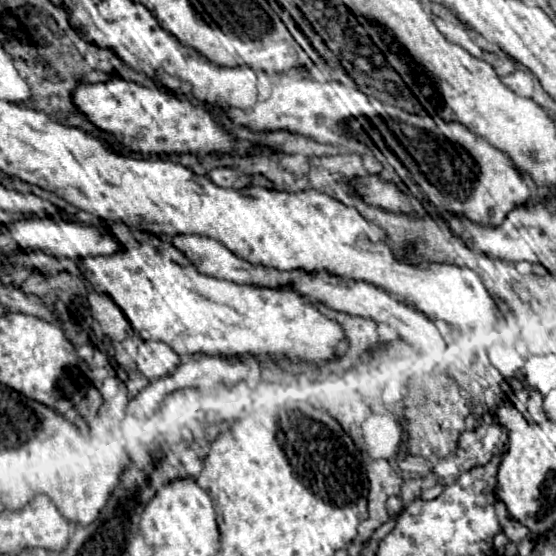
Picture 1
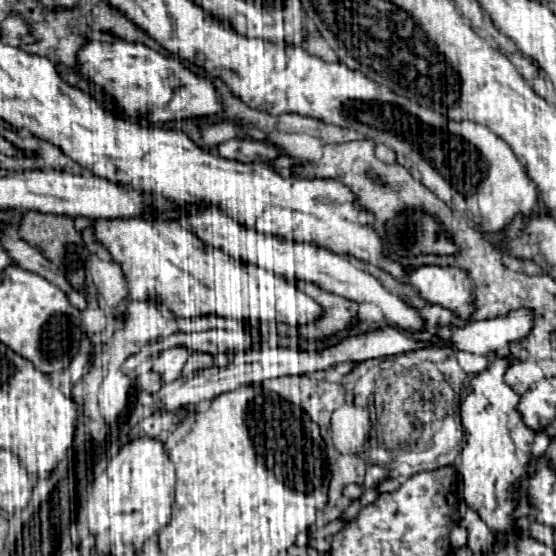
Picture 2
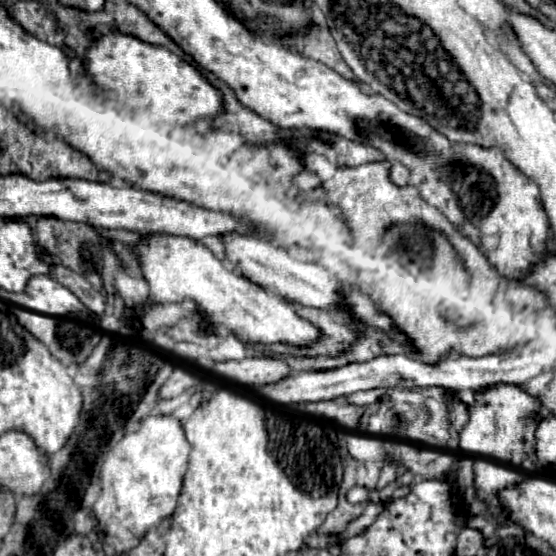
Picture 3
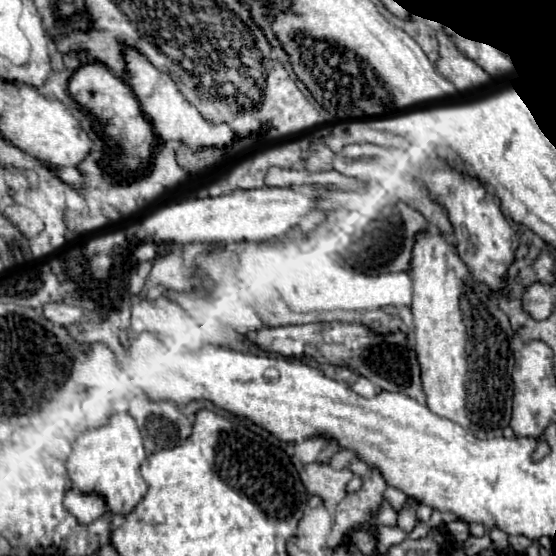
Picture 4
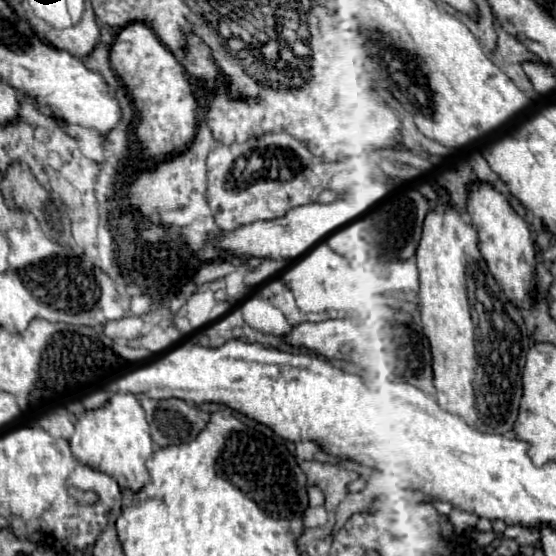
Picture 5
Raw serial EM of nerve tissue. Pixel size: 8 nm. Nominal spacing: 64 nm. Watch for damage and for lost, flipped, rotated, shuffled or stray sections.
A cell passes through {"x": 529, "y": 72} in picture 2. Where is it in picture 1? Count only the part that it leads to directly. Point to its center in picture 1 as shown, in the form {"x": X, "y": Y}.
{"x": 503, "y": 65}

